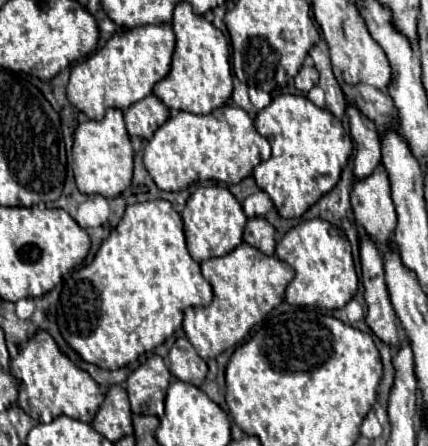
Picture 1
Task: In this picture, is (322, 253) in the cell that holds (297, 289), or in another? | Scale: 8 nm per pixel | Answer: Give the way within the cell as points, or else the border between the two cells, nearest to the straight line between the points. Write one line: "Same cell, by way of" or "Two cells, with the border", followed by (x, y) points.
Same cell, by way of (301, 292), (314, 289), (331, 267)

